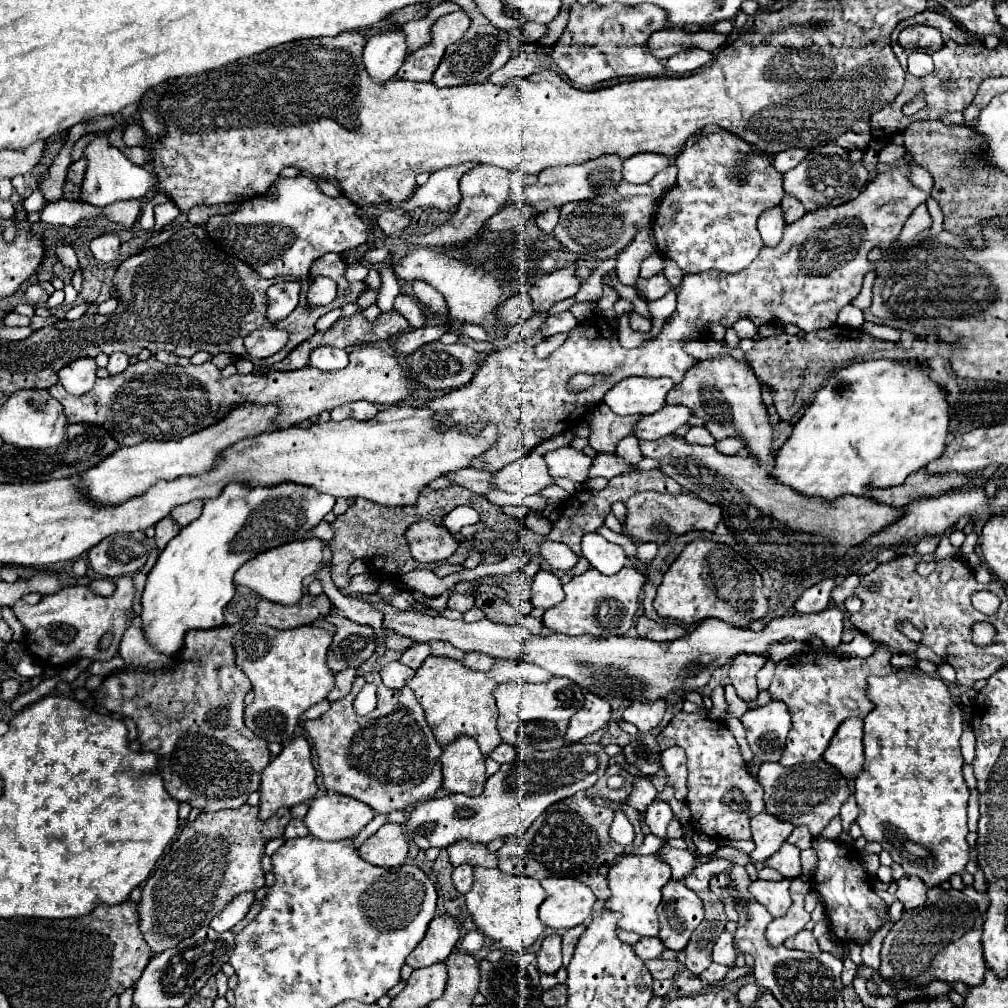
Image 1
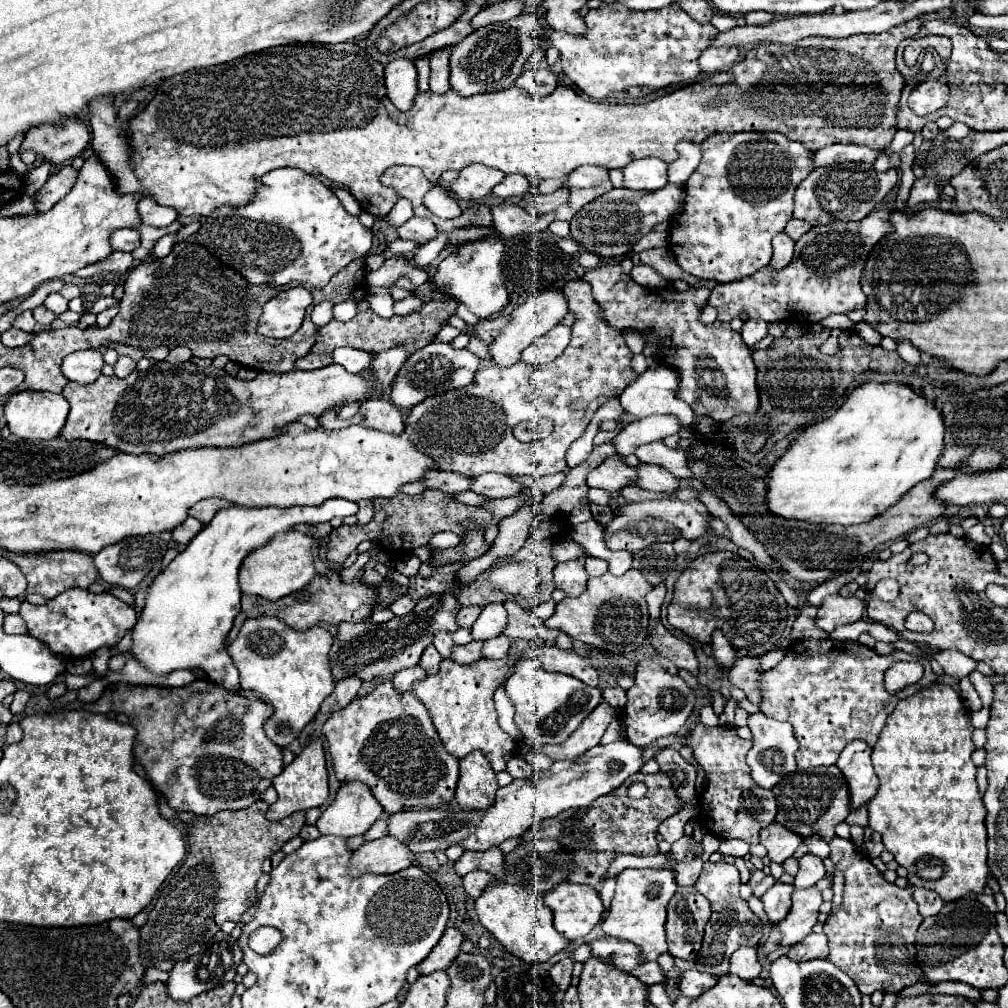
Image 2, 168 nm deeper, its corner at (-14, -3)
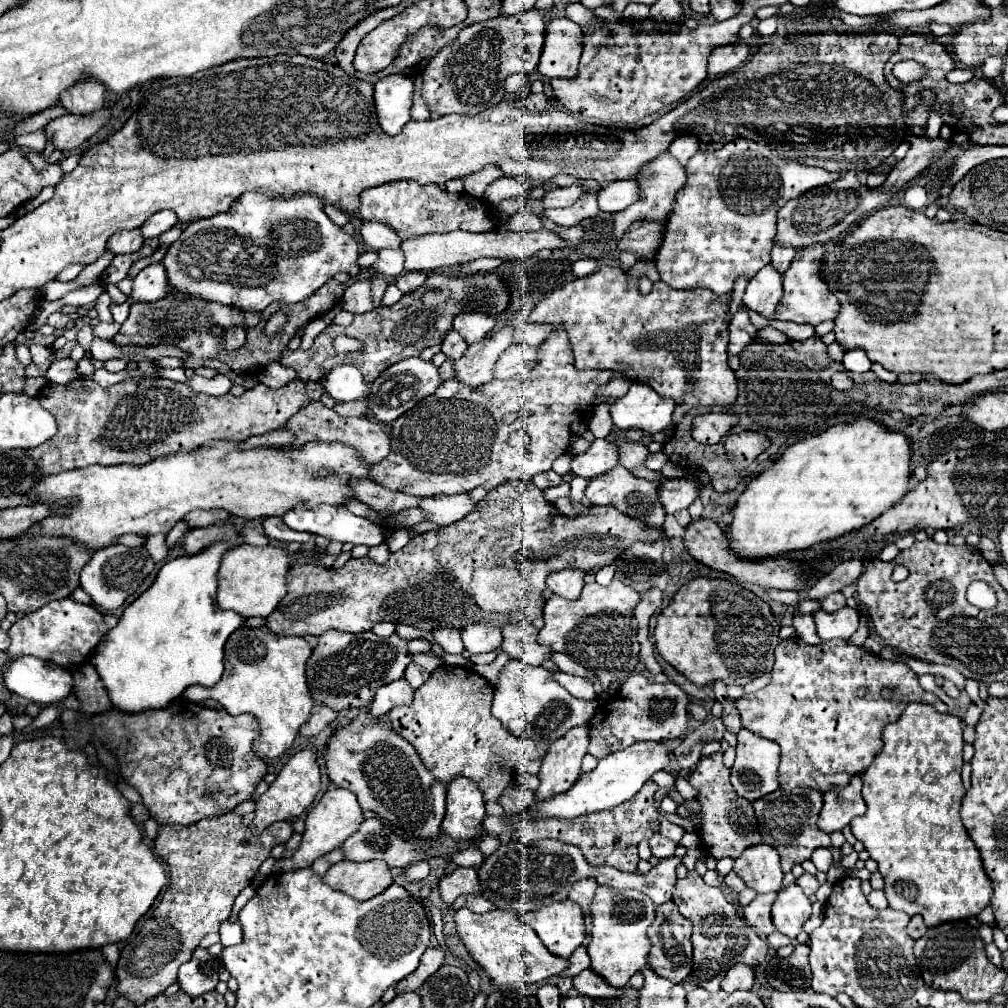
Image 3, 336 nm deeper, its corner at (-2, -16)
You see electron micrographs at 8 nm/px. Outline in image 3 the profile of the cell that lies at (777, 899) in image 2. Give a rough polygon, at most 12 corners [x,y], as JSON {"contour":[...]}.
{"contour":[[758,894],[744,918],[762,934],[772,934],[770,906],[776,894]]}

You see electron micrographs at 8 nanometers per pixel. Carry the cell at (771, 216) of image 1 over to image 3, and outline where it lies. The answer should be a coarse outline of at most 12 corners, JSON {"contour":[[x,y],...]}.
{"contour":[[768,264],[750,278],[742,302],[776,320],[782,276]]}

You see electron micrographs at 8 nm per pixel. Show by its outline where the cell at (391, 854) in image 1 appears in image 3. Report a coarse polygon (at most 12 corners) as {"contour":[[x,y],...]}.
{"contour":[[342,860],[322,876],[354,900],[370,900],[392,882],[382,860]]}

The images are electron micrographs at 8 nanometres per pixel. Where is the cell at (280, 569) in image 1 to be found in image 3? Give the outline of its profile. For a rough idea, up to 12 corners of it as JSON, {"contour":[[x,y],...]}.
{"contour":[[240,544],[222,556],[216,604],[268,616],[290,556]]}

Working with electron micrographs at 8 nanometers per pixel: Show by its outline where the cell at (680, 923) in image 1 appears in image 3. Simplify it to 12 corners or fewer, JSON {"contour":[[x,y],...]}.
{"contour":[[674,902],[656,908],[648,964],[682,984],[692,972],[692,924]]}

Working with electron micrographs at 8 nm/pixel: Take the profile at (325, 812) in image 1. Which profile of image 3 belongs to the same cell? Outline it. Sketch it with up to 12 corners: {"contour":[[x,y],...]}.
{"contour":[[328,790],[306,816],[298,850],[274,872],[310,866],[364,820],[354,792]]}

